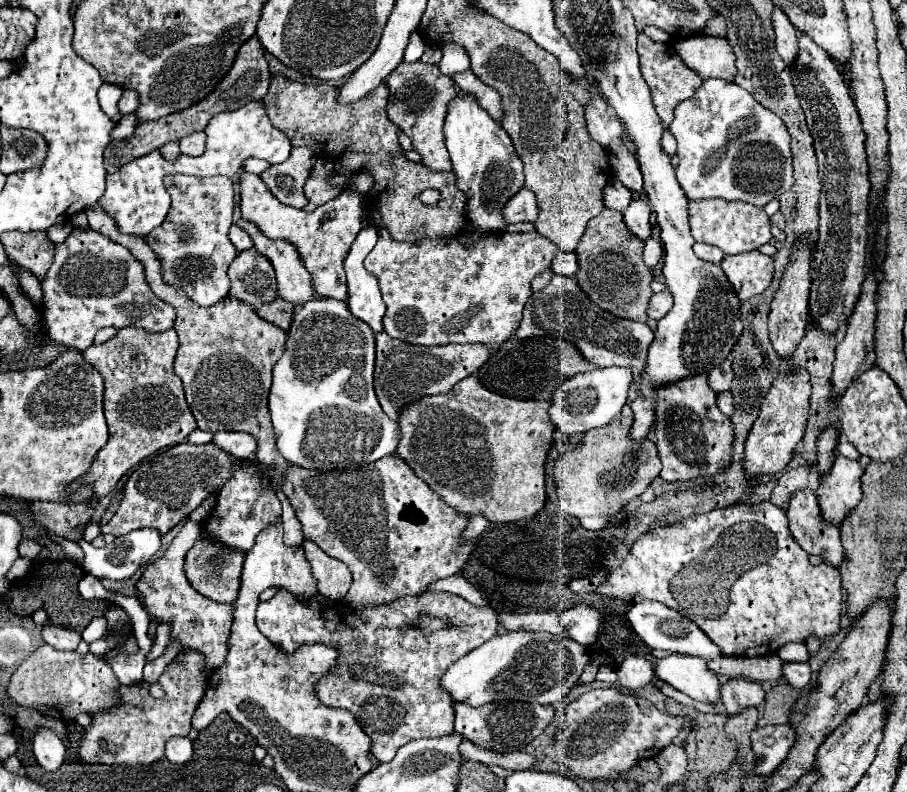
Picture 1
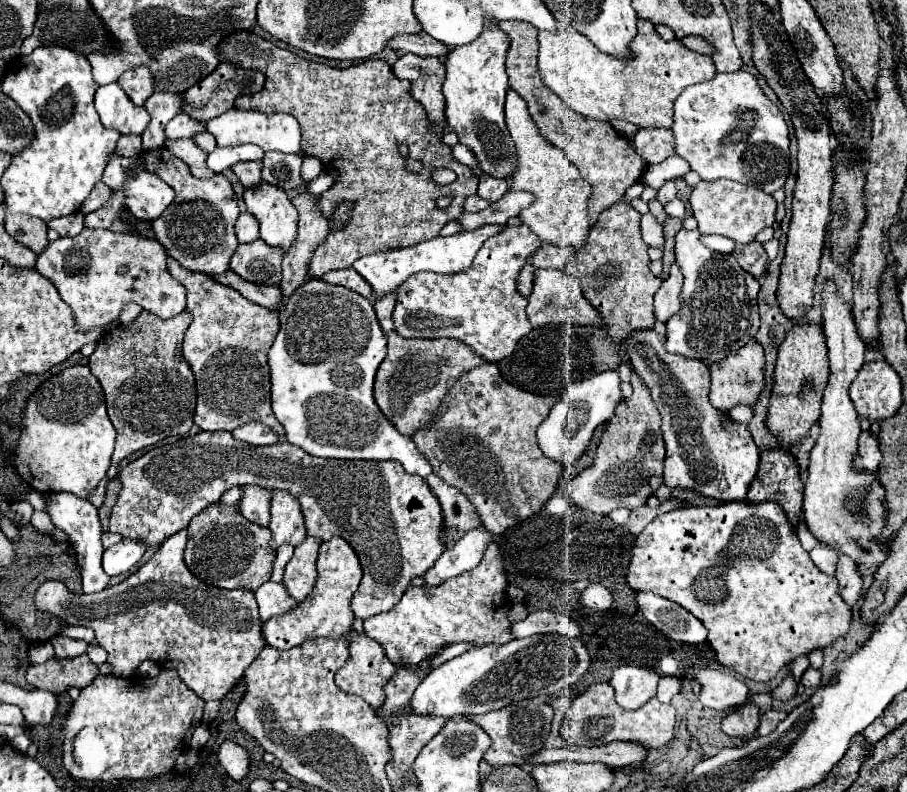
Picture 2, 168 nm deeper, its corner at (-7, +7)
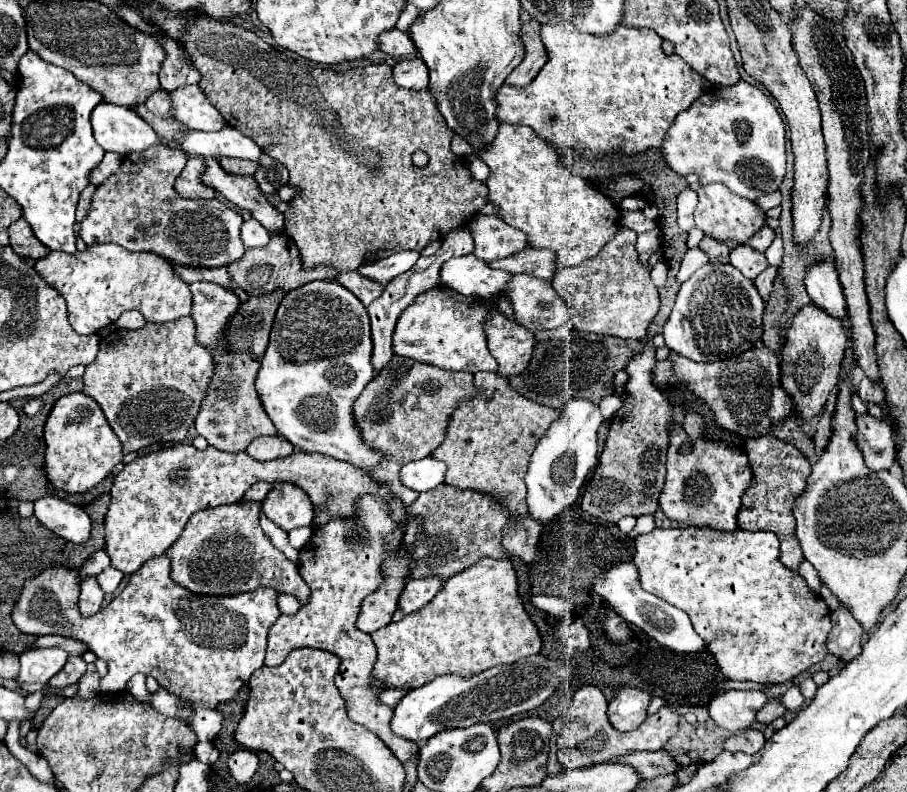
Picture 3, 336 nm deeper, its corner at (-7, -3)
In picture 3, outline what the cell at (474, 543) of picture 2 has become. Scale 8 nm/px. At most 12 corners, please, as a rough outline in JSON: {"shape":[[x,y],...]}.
{"shape":[[441,576],[409,580],[399,598],[405,614],[431,602],[443,586]]}

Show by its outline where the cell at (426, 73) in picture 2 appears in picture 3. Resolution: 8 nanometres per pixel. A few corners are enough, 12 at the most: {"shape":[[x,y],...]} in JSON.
{"shape":[[419,56],[395,64],[401,88],[427,90],[429,70]]}

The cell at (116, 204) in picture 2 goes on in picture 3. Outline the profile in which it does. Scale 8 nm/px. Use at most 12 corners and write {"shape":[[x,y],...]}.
{"shape":[[125,156],[97,186],[85,244],[115,242],[173,264],[239,260],[243,218],[181,198],[187,156]]}

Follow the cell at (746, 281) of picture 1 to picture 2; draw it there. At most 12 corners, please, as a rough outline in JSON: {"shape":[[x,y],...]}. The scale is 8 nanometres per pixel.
{"shape":[[761,242],[737,244],[733,256],[759,278],[767,268]]}

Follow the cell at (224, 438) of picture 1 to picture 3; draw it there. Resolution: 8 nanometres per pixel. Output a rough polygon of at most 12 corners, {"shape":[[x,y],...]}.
{"shape":[[281,436],[255,438],[245,452],[259,460],[293,454]]}

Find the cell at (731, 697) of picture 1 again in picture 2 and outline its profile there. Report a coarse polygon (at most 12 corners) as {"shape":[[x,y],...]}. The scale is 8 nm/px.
{"shape":[[745,704],[721,722],[729,738],[751,738],[759,728],[759,708]]}

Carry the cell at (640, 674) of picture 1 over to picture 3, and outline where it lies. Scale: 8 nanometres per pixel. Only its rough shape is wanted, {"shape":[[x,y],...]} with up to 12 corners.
{"shape":[[617,688],[609,720],[635,730],[647,718],[651,694]]}

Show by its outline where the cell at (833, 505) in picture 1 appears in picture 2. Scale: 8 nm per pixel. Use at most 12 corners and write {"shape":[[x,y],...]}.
{"shape":[[867,430],[859,436],[857,470],[877,470],[879,440]]}

